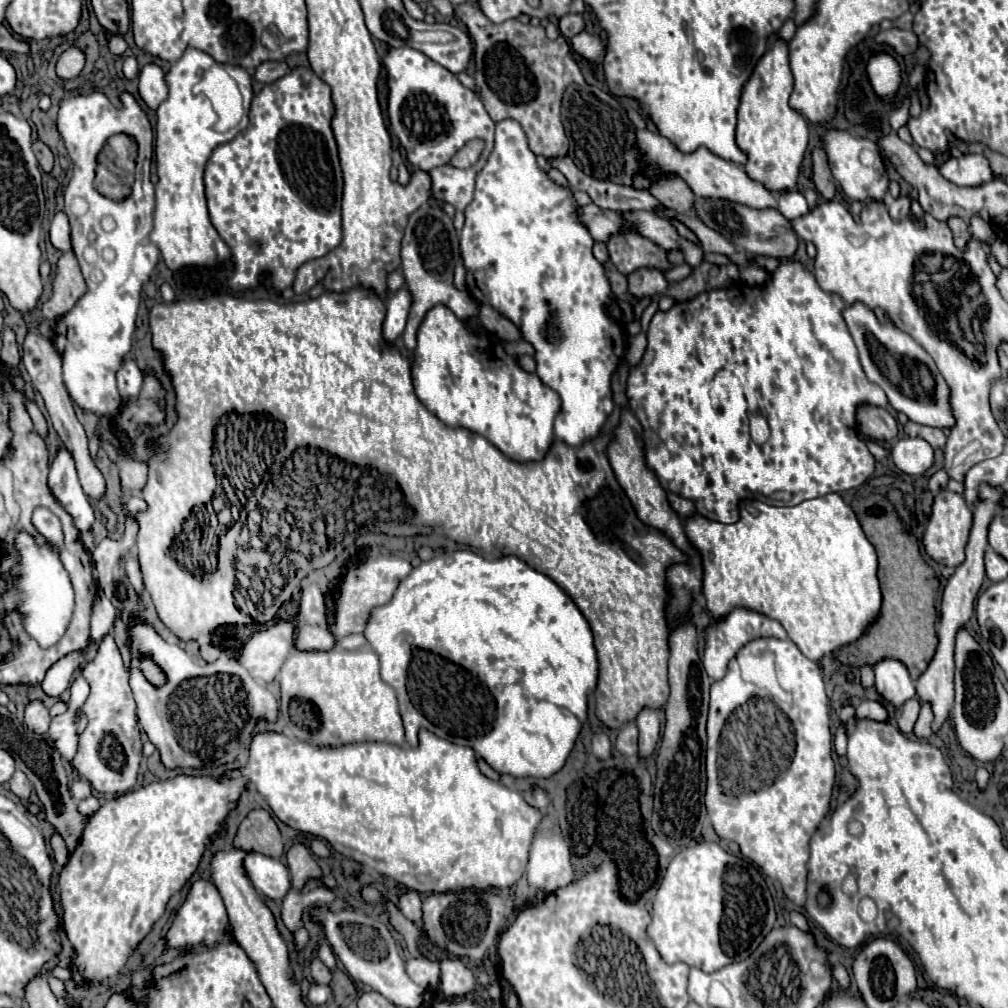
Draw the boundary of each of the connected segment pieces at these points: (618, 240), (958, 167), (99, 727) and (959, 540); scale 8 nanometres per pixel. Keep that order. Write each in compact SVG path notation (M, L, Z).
M617 234L607 242L611 262L617 266L621 274L631 274L637 268L651 266L659 270L671 270L667 250L659 248L655 242L639 236L639 234Z
M963 154L959 158L949 158L939 172L953 184L975 188L993 180L993 170L983 154Z
M107 634L103 638L95 660L83 668L83 676L91 684L91 694L83 704L83 712L89 724L85 732L79 736L79 750L73 758L73 766L83 778L91 782L95 790L103 794L125 794L137 782L141 764L141 740L135 714L137 708L127 680L129 674L123 666L113 636Z
M943 490L935 496L933 502L933 510L931 510L931 518L927 524L927 530L923 534L923 544L925 544L925 552L939 564L943 566L951 566L957 568L963 560L965 560L965 546L969 540L969 530L971 530L971 508L967 506L965 498L961 494Z

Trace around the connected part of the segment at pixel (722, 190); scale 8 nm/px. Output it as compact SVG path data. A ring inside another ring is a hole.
M637 130L637 144L643 150L645 160L649 162L649 168L647 168L647 176L635 176L635 182L633 182L635 188L647 188L651 184L649 176L653 176L653 174L671 172L671 174L679 174L697 196L703 196L703 198L723 198L723 200L745 204L745 206L755 208L755 210L777 208L777 200L775 200L773 192L767 190L757 180L751 180L747 176L747 172L743 170L743 166L727 162L727 160L711 154L705 148L699 148L693 154L683 154L667 138L663 138L661 134L649 132L649 130Z

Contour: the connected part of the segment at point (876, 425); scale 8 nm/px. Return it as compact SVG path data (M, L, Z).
M859 406L857 408L857 426L863 436L881 440L881 442L891 442L899 432L895 418L885 408L877 408L877 406Z

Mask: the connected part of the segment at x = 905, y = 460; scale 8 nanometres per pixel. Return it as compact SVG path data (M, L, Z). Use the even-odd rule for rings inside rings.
M903 438L891 448L891 458L905 474L923 474L933 464L933 448L923 438Z

